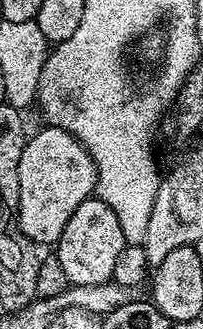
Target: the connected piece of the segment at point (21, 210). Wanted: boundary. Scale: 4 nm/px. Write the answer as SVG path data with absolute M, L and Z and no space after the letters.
M45 127L38 134L31 136L24 147L24 155L20 155L20 203L18 204L18 226L28 239L32 239L39 247L57 246L60 235L72 219L72 211L80 207L95 192L98 184L94 160L88 155L73 135L57 127Z

